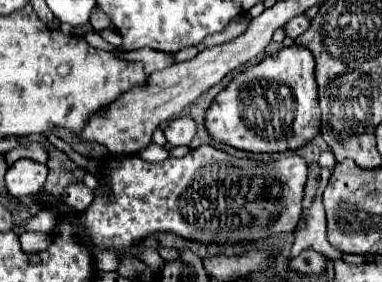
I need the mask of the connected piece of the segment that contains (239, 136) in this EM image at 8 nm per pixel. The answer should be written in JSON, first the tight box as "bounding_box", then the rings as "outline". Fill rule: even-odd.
{"bounding_box":[205,45,321,153],"outline":[[[301,45],[283,47],[277,55],[265,57],[261,63],[241,71],[215,99],[205,115],[205,129],[213,141],[247,153],[283,153],[307,145],[321,129],[321,111],[317,101],[315,61],[309,49]]]}

